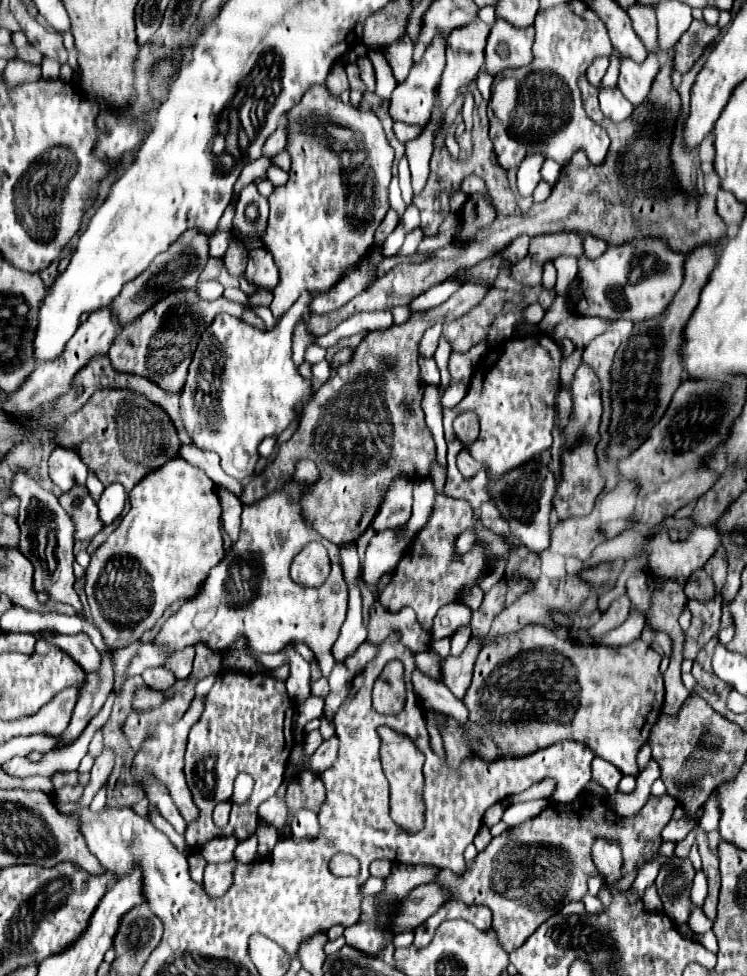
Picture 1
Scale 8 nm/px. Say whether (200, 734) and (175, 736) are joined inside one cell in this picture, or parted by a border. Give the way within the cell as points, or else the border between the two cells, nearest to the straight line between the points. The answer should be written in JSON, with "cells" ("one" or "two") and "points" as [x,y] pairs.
{"cells":"two","points":[[199,814],[199,809],[192,799],[191,791],[186,783],[184,755],[190,729],[199,721],[203,710]]}

